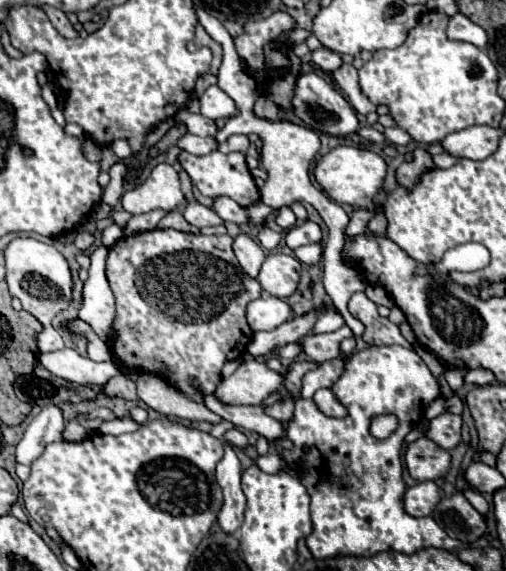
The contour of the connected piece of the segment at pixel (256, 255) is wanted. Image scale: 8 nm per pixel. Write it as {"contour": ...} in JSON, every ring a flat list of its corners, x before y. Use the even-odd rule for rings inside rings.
{"contour":[[239,234,235,240,233,240,233,252,241,264,241,268,249,274,249,276,257,276,263,260,265,260,265,254,261,250,261,246,251,240,247,234]]}

